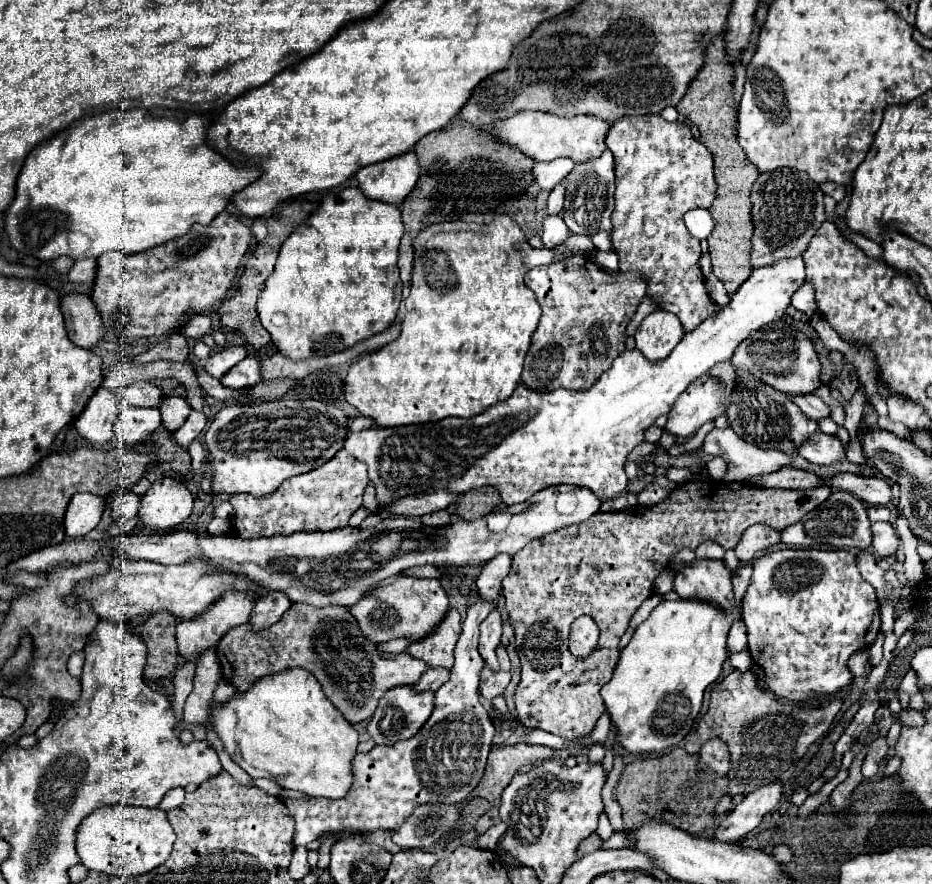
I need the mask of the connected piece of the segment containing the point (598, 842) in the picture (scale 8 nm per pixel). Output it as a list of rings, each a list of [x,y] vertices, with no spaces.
[[[592,834],[590,838],[586,838],[584,842],[582,842],[582,846],[580,846],[580,850],[578,850],[578,858],[580,856],[586,856],[586,854],[592,854],[594,850],[598,850],[602,846],[602,838],[600,838],[600,834]]]

